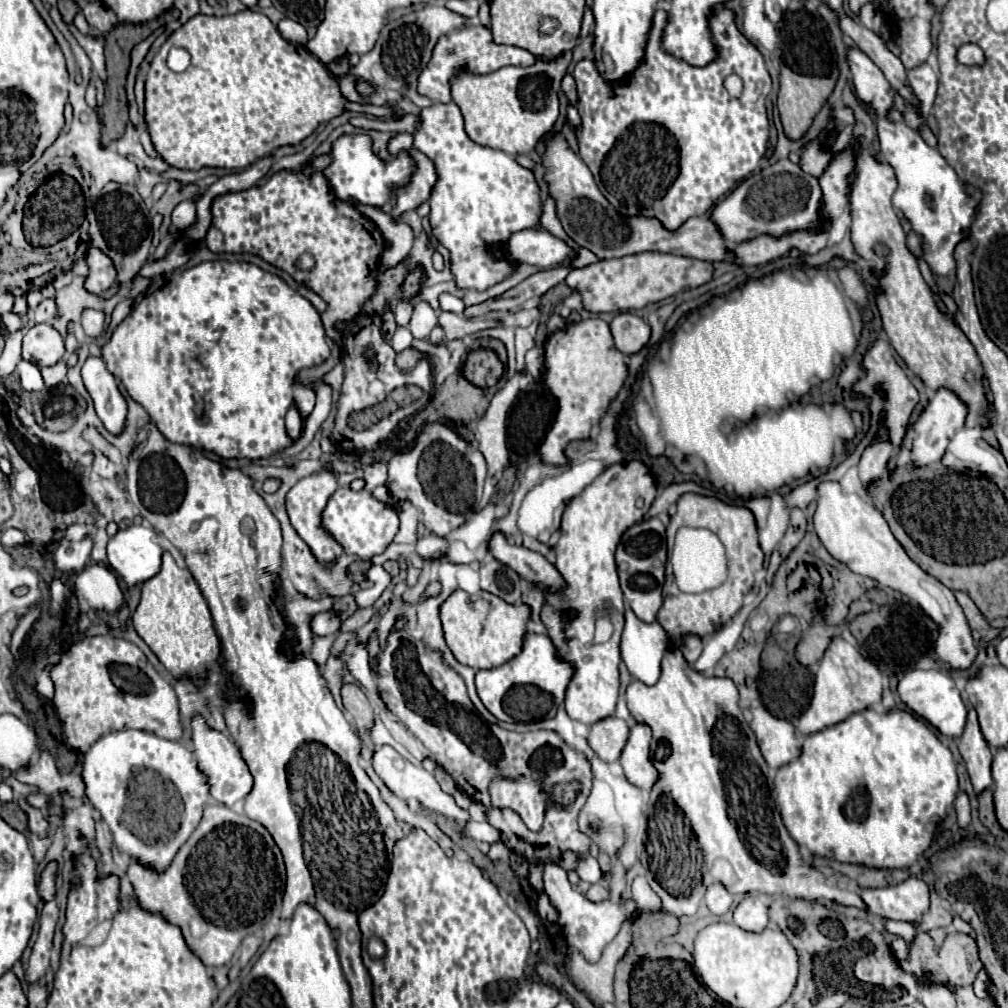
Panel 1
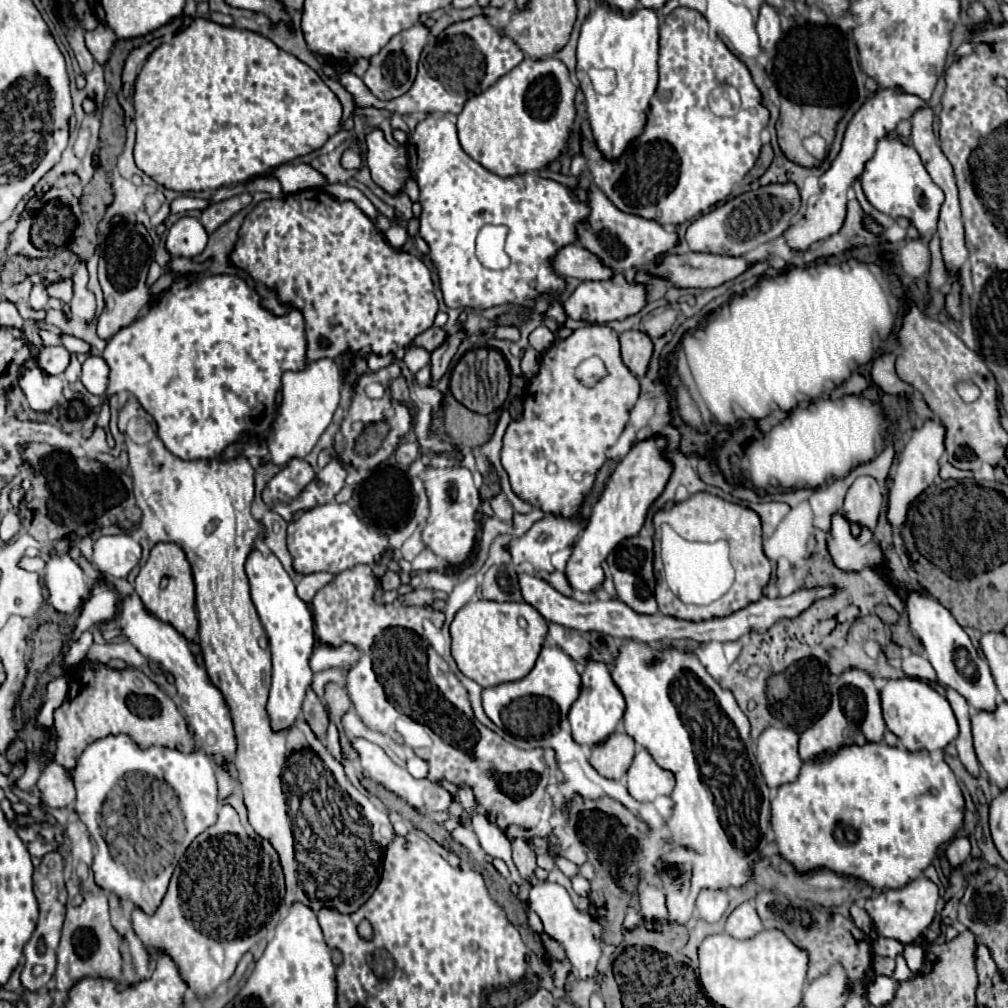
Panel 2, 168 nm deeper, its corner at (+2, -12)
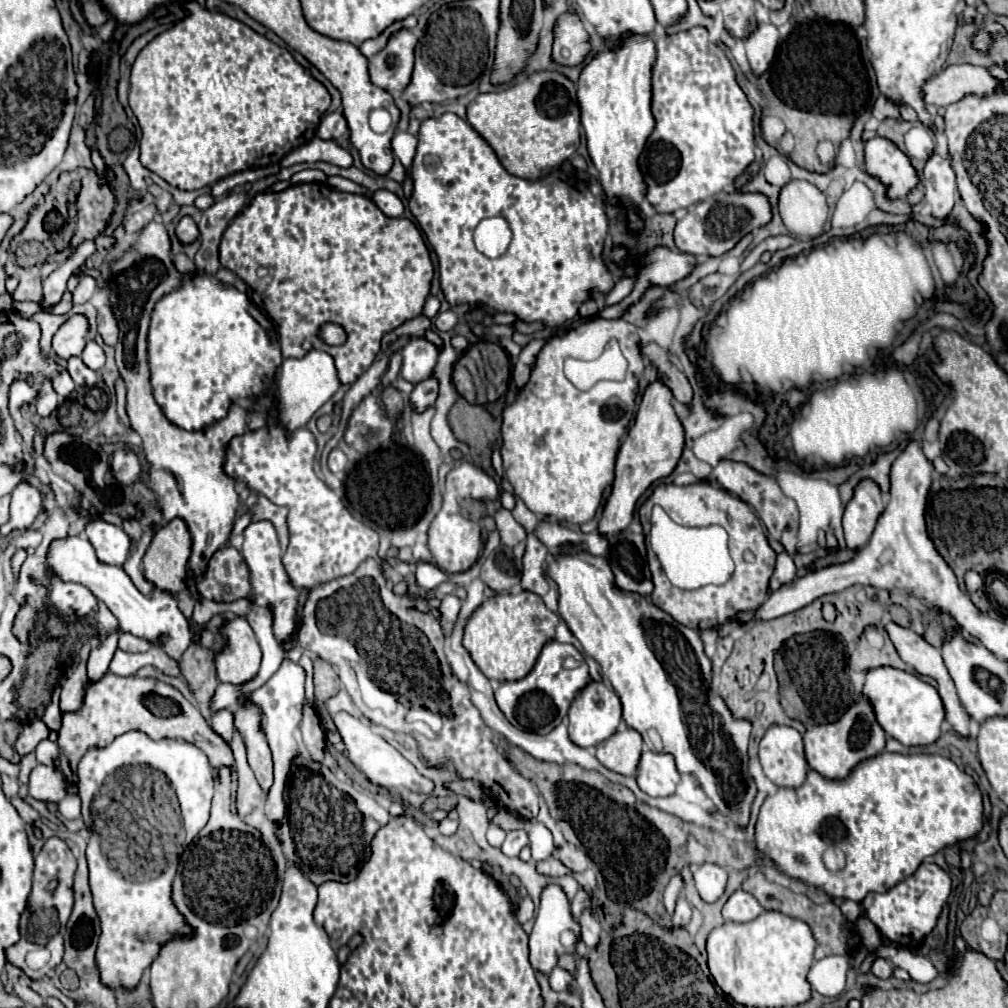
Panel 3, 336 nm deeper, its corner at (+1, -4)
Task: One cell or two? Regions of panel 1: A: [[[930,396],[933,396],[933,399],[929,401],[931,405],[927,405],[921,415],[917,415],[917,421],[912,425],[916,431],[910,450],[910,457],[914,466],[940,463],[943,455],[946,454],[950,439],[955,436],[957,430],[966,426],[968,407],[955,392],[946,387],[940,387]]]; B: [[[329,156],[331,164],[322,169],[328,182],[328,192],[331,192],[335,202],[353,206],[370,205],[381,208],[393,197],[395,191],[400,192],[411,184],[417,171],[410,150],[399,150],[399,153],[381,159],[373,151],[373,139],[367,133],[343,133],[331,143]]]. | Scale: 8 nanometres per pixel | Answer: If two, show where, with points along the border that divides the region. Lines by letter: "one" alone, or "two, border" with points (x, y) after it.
A: one
B: one

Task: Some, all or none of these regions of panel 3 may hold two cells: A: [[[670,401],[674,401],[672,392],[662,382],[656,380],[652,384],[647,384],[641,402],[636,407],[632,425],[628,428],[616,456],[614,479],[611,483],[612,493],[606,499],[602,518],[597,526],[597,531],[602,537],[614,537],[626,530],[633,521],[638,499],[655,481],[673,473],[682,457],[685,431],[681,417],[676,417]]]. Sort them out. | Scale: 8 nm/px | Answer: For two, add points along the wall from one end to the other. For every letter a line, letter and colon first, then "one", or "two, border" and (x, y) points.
A: one

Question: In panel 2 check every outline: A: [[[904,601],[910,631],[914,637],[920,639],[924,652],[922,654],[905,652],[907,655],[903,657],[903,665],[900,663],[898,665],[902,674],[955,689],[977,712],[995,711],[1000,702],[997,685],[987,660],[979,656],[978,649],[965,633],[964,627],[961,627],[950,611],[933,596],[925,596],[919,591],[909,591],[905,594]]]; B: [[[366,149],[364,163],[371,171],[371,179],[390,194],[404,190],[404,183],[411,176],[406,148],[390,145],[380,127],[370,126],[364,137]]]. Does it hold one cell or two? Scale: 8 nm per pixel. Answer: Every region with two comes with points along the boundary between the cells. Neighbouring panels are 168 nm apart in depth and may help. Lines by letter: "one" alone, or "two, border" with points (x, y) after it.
A: two, border (923, 652), (935, 672), (937, 682)
B: one

